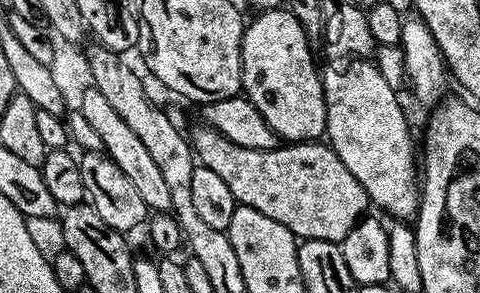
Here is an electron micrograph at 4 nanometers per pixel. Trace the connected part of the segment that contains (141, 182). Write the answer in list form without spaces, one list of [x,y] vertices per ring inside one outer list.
[[[88,88],[78,102],[78,108],[82,116],[86,116],[90,125],[98,131],[98,137],[104,145],[104,153],[112,158],[114,164],[118,164],[118,168],[122,168],[122,173],[134,183],[134,189],[142,195],[142,200],[146,200],[149,211],[171,211],[170,191],[166,188],[166,183],[162,181],[162,172],[158,169],[158,164],[154,164],[150,151],[144,147],[142,140],[138,140],[138,135],[126,125],[126,120],[122,120],[122,116],[114,112],[106,96],[102,96],[102,92],[98,92],[95,88]]]

